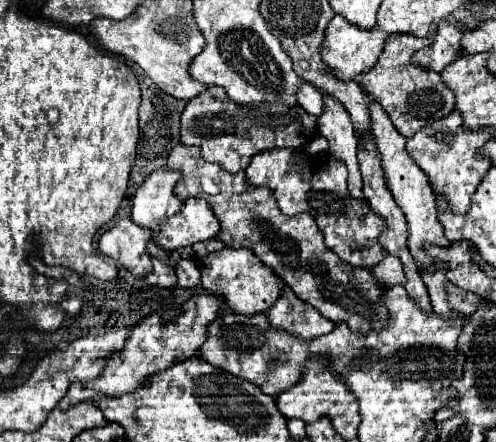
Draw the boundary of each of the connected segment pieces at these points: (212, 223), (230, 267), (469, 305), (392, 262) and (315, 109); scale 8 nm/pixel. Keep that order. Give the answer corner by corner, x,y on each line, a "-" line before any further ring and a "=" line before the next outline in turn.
203,198
185,200
179,214
163,220
161,232
155,238
157,246
177,250
195,242
211,240
219,234
219,220
=
223,248
211,252
199,262
199,270
201,270
203,290
223,298
223,302
233,312
243,316
251,316
255,312
267,312
281,292
279,278
273,274
273,270
263,266
261,260
249,248
239,248
239,250
=
447,282
447,294
449,294
449,304
455,312
463,314
463,316
469,316
471,312
475,312
477,308
477,296
473,292
467,292
463,296
463,290
451,282
=
387,254
379,264
371,266
369,272
373,274
373,278
381,284
403,284
405,280
405,274
403,274
403,268
401,268
401,262
393,256
393,254
=
303,82
303,88
299,88
299,104
305,108
307,114
311,114
315,118
319,118
323,114
323,96
315,86
311,86
307,82

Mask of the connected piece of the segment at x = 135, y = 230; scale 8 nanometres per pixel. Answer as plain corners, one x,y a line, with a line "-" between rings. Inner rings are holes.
119,218
113,228
101,234
99,252
129,268
133,276
145,276
151,272
151,256
145,252
149,238
149,228
133,224
131,218

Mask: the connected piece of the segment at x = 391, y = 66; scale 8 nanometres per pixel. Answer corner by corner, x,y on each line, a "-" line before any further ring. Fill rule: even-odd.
393,34
387,38
383,54
379,56
371,72
357,76
361,90
371,100
383,106
393,126
397,128
397,132
403,134
405,138
411,138
419,128
445,118
455,108
455,96
451,96
451,90
441,82
441,76
437,72
427,72
425,68
415,68
411,64
413,52
417,52
419,48
425,48
429,42
431,40
421,40
409,34

